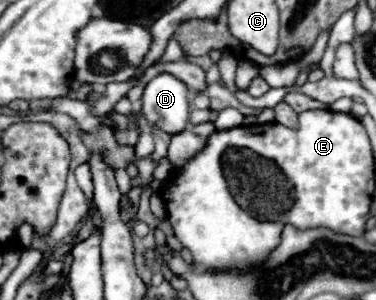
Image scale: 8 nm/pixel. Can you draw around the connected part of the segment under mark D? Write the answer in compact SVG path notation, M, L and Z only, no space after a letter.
M173 74L155 76L143 92L143 108L137 120L153 122L165 134L177 134L189 122L189 90Z

